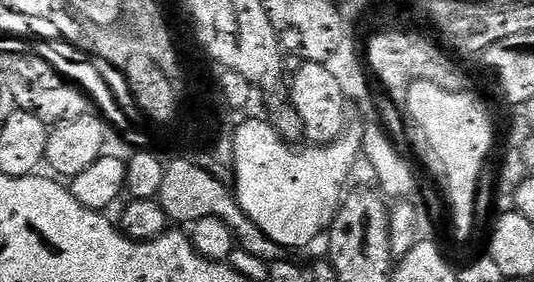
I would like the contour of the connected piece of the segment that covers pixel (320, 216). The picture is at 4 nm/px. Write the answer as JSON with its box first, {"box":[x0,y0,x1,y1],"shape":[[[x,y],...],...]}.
{"box":[232,121,363,251],"shape":[[[246,121],[238,130],[233,130],[235,169],[232,192],[246,217],[252,219],[268,239],[286,251],[302,249],[312,244],[321,233],[323,236],[334,222],[344,200],[342,188],[351,180],[353,165],[363,156],[362,130],[350,127],[328,145],[301,149],[286,143],[273,124],[266,121]]]}

